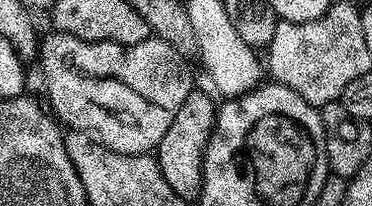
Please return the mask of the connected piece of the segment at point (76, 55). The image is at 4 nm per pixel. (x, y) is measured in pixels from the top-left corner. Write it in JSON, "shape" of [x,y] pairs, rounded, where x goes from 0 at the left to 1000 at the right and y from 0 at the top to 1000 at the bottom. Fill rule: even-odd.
{"shape":[[[151,150],[132,170],[116,170],[108,194],[108,316],[142,558],[180,626],[226,641],[245,680],[304,738],[347,757],[411,743],[452,612],[462,612],[462,573],[473,573],[495,476],[524,442],[522,369],[500,316],[508,311],[503,277],[484,267],[468,218],[422,184],[374,214],[304,214],[288,194],[218,194]]]}

